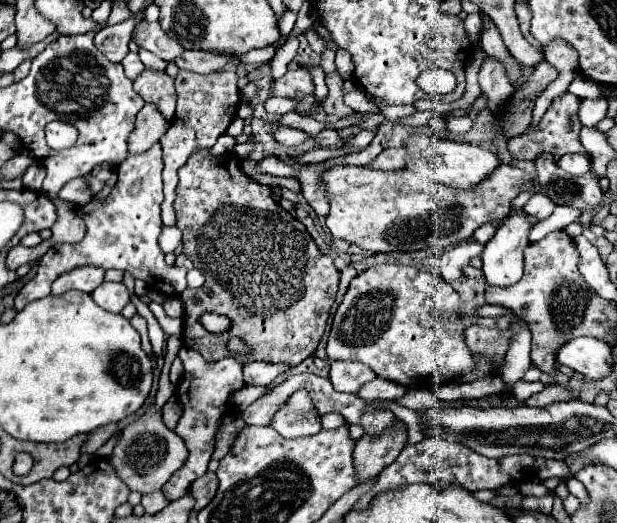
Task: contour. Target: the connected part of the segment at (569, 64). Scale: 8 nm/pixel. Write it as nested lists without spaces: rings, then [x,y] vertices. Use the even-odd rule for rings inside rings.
[[[554,41],[554,45],[546,45],[544,47],[544,59],[558,69],[558,79],[554,83],[550,83],[542,91],[542,95],[538,97],[530,129],[538,123],[538,119],[548,109],[548,105],[552,103],[552,99],[558,97],[558,95],[562,95],[568,89],[568,85],[576,77],[576,69],[578,69],[578,53],[574,53],[574,49],[570,49],[568,45],[564,45],[564,41]]]

